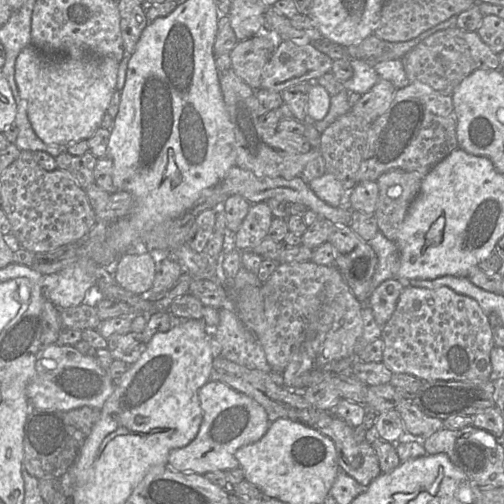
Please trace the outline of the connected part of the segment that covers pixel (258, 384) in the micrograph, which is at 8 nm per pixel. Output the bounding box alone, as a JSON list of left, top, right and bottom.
[210,357,315,422]

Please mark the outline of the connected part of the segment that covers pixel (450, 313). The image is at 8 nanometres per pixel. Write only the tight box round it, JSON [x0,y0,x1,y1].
[382,286,495,381]

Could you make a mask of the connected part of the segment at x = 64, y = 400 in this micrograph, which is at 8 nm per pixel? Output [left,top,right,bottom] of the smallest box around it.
[26,343,114,411]

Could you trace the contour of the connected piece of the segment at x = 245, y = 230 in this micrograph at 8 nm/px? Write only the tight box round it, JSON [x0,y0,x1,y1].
[234,202,273,252]

